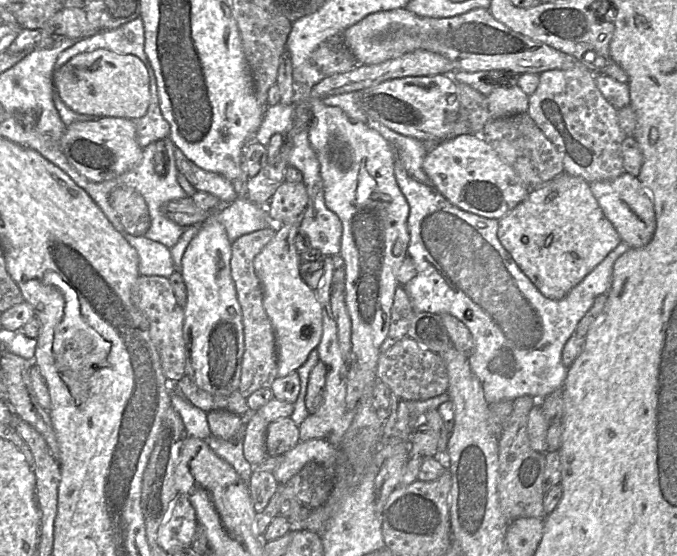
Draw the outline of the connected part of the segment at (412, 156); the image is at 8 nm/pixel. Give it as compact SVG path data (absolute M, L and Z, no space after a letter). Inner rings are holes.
M360 92L328 96L323 99L323 102L327 106L340 108L348 117L377 131L391 146L396 181L409 204L410 240L407 256L412 258L417 274L406 286L408 286L414 310L438 315L449 313L468 328L474 339L474 349L469 355L469 363L472 372L481 382L486 401L492 404L502 400L513 401L522 396L544 399L554 391L562 389L568 370L562 361L563 348L576 332L578 323L592 307L595 299L599 295L607 294L614 263L631 249L630 246L621 241L564 298L560 300L547 298L501 244L497 234L499 220L467 212L452 204L439 192L423 169L423 161L429 149L422 141L397 133L368 117L360 106ZM468 309L473 312L472 318L466 316Z

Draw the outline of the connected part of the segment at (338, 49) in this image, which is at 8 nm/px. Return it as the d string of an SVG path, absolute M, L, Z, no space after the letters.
M338 35L320 44L312 54L312 64L325 77L352 70L358 62L343 39Z

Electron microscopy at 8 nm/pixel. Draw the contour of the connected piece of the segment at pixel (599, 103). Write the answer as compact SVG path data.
M575 67L547 70L539 77L537 89L529 95L527 113L560 152L564 172L579 176L588 183L611 180L624 173L621 147L626 135L619 126L617 109L603 97L595 76L585 67Z

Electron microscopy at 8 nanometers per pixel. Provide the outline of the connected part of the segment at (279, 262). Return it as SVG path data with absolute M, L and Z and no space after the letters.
M304 213L301 214L294 222L291 222L289 224L280 225L277 226L277 232L274 235L274 237L268 242L268 244L261 250L261 252L256 255L254 258L253 264L254 264L254 270L255 273L261 283L262 289L263 289L263 306L264 309L271 321L271 324L273 326L274 332L275 332L275 338L276 338L276 345L277 345L277 353L278 353L278 377L283 377L289 374L290 372L297 371L307 360L310 352L317 348L321 338L322 338L322 307L320 302L318 301L316 297L315 291L313 291L301 278L300 276L300 253L297 251L295 246L295 237L300 234L299 227L302 223L302 220L304 218Z

